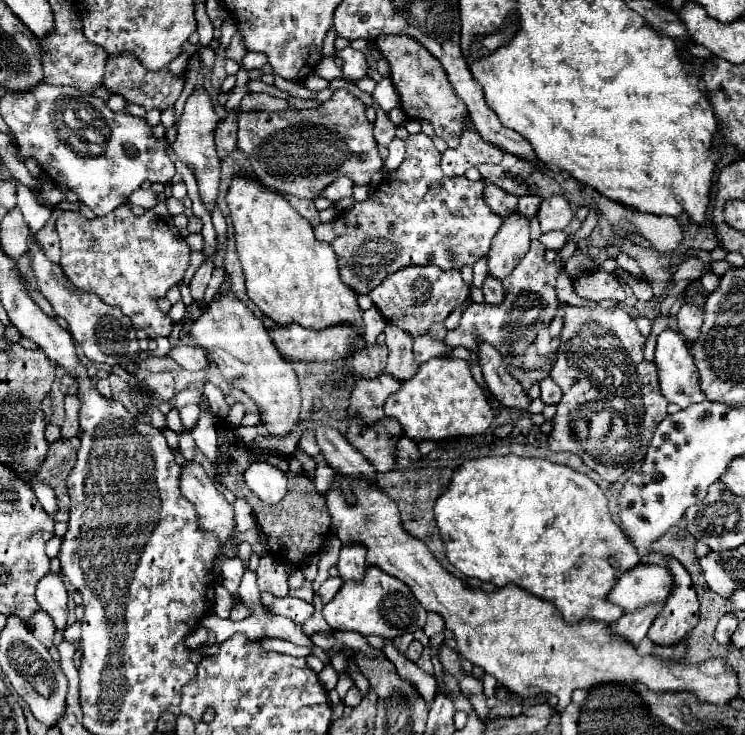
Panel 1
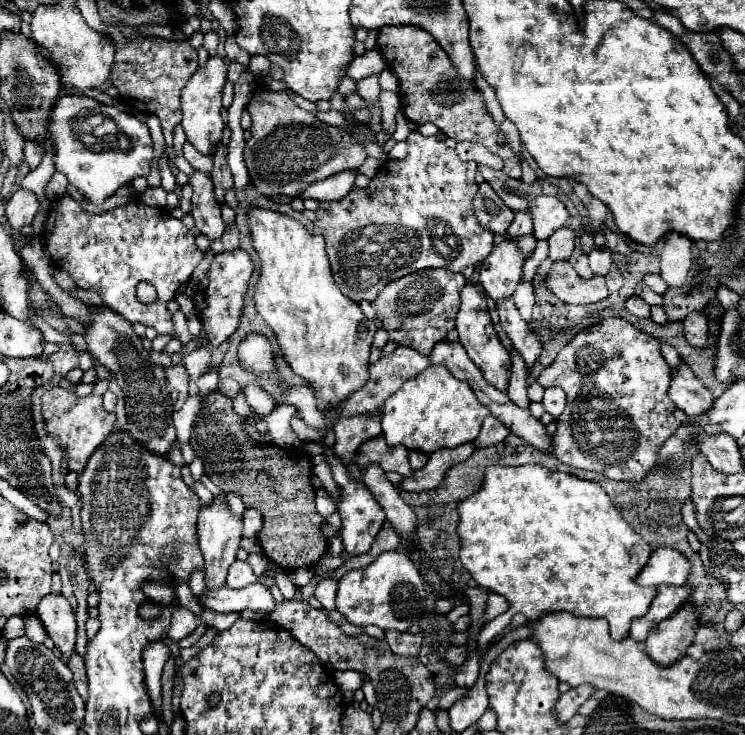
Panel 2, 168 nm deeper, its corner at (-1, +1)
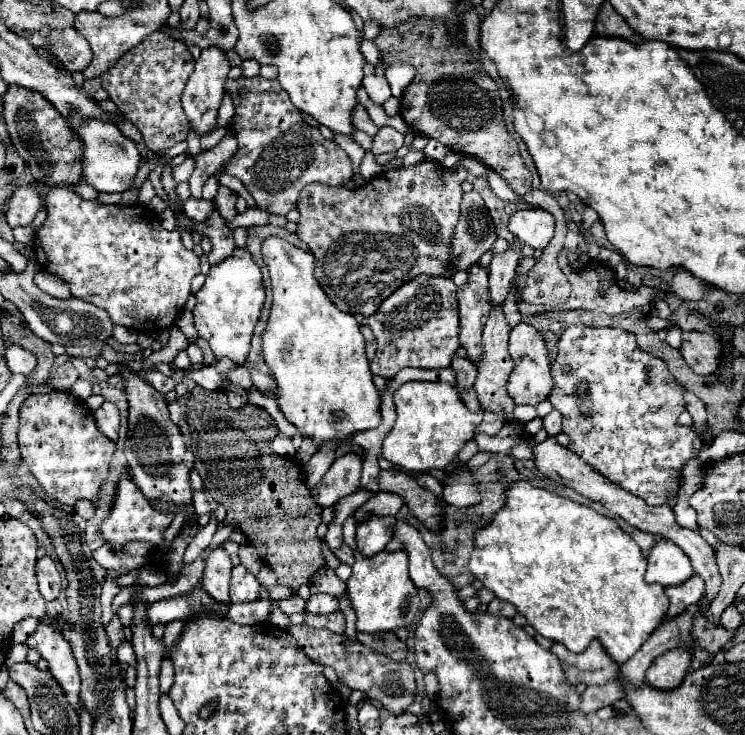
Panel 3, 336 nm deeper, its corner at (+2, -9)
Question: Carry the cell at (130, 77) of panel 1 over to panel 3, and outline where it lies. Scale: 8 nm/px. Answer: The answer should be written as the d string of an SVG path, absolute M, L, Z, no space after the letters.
M154 32L136 48L128 50L100 76L100 80L110 100L140 130L146 148L152 152L162 152L188 136L188 118L180 106L180 96L192 70L194 58L186 44L170 38L164 32Z

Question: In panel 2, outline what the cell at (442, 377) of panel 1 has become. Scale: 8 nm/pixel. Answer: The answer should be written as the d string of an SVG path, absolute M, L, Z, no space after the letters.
M429 366L419 376L407 380L383 404L383 436L389 446L403 444L409 450L431 454L441 448L455 448L479 436L489 410L479 404L471 386L447 372L445 366Z

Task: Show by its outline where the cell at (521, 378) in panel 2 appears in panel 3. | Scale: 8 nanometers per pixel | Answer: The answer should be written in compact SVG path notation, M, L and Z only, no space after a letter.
M516 406L516 408L514 408L514 416L520 418L520 420L530 422L530 420L538 418L538 410L536 410L534 406Z

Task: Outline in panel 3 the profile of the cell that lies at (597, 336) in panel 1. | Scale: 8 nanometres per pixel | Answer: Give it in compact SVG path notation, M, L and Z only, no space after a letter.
M570 324L560 336L558 356L552 362L552 376L556 386L548 400L562 414L562 426L572 440L568 446L572 452L604 474L610 482L642 498L650 506L666 504L676 496L682 466L700 452L702 444L694 428L684 428L678 424L678 416L686 410L684 388L676 384L674 376L668 372L668 366L660 358L640 350L634 334L620 328Z

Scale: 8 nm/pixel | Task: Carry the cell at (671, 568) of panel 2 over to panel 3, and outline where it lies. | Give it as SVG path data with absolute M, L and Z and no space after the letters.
M658 540L648 556L646 582L676 586L694 574L688 556L672 540Z

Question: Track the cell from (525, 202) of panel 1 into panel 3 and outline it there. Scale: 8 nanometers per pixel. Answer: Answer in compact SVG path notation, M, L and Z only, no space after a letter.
M510 246L506 252L498 254L492 258L488 270L490 270L490 298L492 304L504 304L508 292L514 286L514 278L516 278L516 266L518 266L518 258L520 258L520 250L518 246Z

